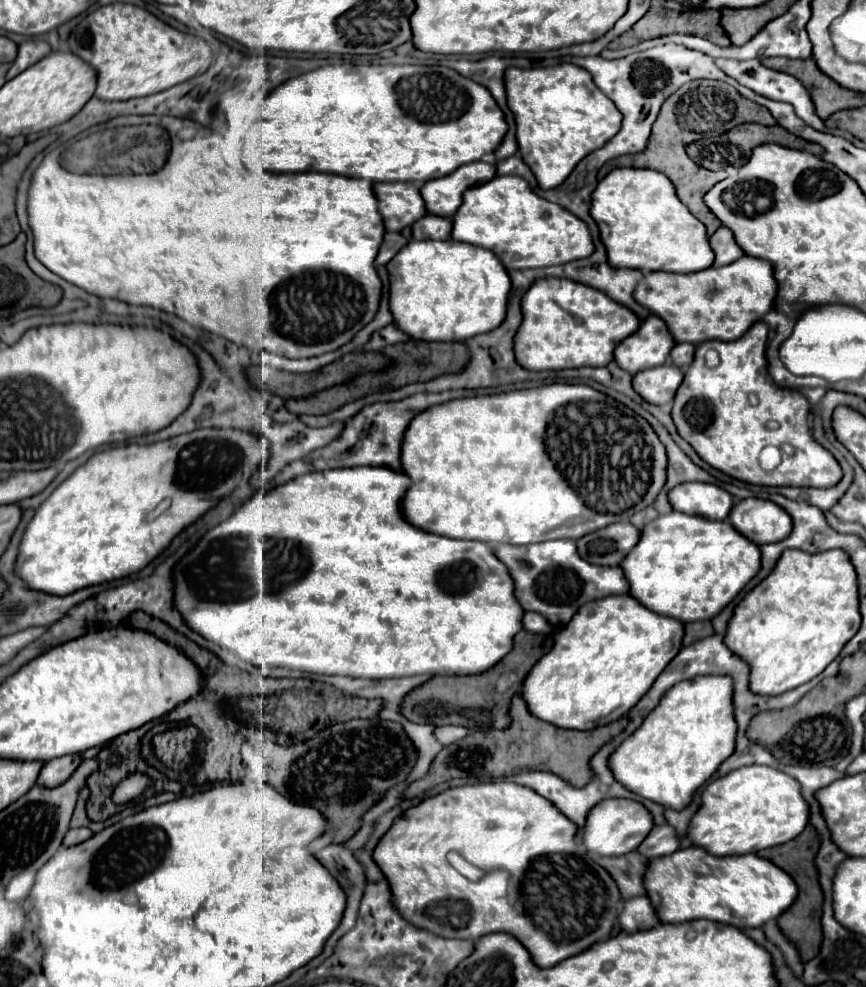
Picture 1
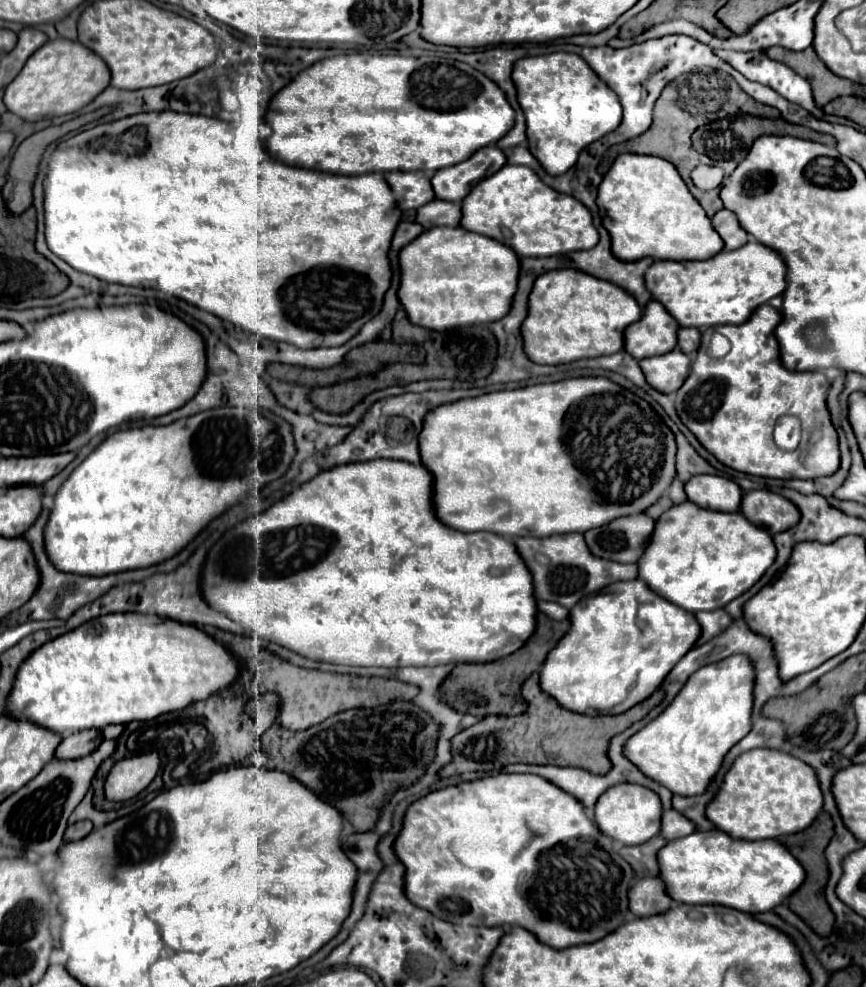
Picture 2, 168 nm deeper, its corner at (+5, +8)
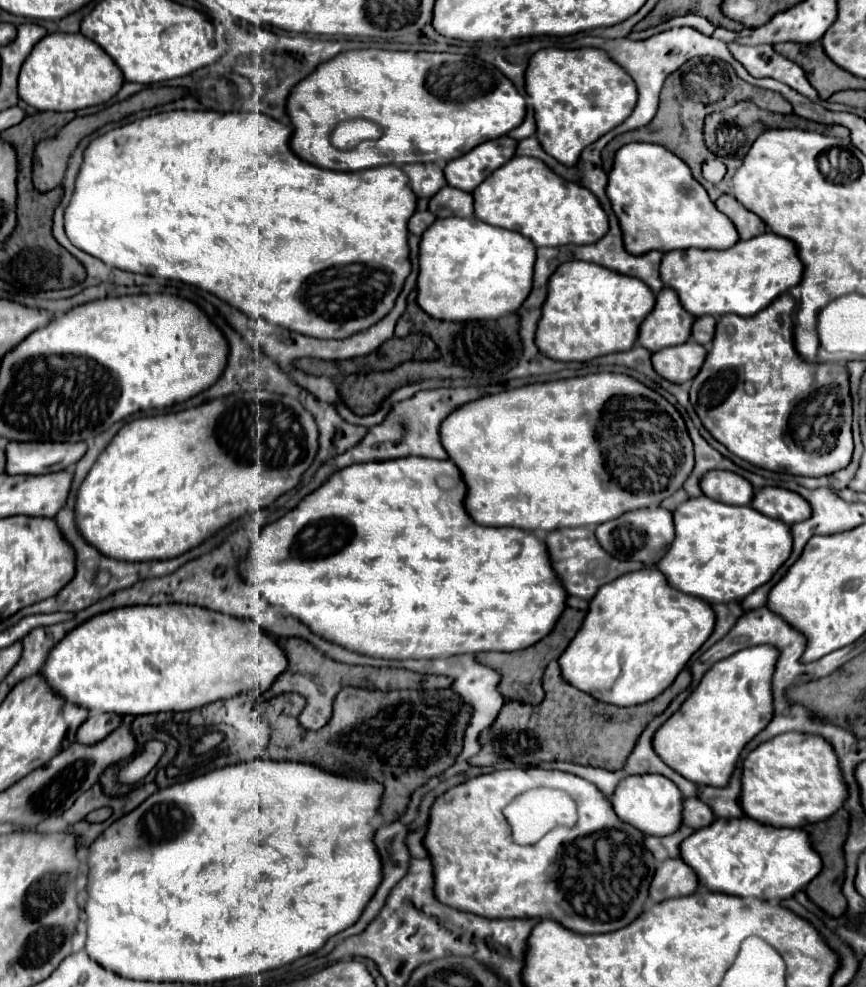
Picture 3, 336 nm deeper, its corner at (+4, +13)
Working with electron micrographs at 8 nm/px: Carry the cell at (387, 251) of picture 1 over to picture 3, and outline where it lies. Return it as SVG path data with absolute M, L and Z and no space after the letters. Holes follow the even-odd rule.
M416 211L416 213L412 215L410 223L408 223L408 229L410 229L410 233L414 233L414 235L422 235L422 233L428 229L428 225L434 223L434 219L436 219L436 217L434 217L430 211Z

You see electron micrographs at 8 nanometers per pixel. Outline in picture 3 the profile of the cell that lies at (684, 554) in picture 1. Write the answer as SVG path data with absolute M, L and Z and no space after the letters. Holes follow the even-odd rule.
M706 495L684 501L674 511L676 539L658 563L670 585L708 603L744 599L768 583L792 553L790 525L758 513L754 507L738 507L714 501Z

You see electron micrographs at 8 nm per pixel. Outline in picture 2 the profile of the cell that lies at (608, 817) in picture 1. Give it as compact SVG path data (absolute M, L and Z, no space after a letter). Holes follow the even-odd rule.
M617 784L609 788L595 806L597 828L621 844L643 844L659 834L661 828L661 800L655 792L637 784Z

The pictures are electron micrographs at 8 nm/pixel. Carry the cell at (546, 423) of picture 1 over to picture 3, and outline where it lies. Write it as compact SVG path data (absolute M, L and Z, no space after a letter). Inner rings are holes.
M596 373L534 383L486 395L450 413L440 427L440 435L442 445L462 471L468 485L468 515L478 525L492 527L518 527L550 533L562 527L600 525L634 509L658 507L666 497L682 489L686 477L694 469L694 445L682 415L662 395L658 399L656 391L622 373ZM594 425L598 439L596 447L600 445L598 451L596 447L588 447L594 445L590 443L590 437L594 437Z

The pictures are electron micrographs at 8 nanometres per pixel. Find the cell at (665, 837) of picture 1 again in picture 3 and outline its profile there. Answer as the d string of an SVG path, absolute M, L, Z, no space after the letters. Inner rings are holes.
M690 797L684 801L684 825L692 827L692 829L700 829L700 827L706 827L710 825L716 817L714 817L714 811L702 803L698 797Z

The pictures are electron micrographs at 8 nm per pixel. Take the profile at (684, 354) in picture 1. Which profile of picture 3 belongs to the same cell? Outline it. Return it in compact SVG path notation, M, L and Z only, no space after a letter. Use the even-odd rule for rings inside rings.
M698 317L694 327L692 327L692 341L710 347L710 341L714 337L714 327L716 327L716 319L714 317Z

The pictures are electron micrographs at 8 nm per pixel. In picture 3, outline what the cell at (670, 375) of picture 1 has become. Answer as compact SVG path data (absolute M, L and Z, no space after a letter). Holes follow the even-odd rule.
M688 341L684 345L656 351L652 355L652 365L664 379L672 383L690 383L698 375L698 369L702 367L706 353L708 351L702 345Z

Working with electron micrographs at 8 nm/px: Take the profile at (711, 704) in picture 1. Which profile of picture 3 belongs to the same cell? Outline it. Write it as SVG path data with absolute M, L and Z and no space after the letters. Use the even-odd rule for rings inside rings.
M756 645L718 661L682 707L656 731L654 749L662 761L696 785L726 787L746 743L774 717L772 675L778 655L778 649L770 645Z

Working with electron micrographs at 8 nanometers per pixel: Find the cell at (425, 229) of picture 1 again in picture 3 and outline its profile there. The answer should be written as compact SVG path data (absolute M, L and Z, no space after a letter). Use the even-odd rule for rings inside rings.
M456 187L440 189L432 199L428 209L436 217L472 217L474 215L474 197Z

